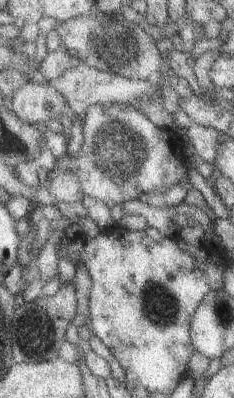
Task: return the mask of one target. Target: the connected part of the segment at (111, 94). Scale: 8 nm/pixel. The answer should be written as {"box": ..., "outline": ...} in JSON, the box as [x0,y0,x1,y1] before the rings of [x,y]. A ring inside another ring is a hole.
{"box":[47,63,161,125],"outline":[[[81,63],[75,68],[71,67],[58,79],[51,79],[47,84],[55,87],[59,92],[64,94],[64,97],[70,104],[71,113],[81,121],[81,125],[89,108],[97,103],[101,103],[102,105],[113,103],[132,104],[133,101],[144,99],[145,97],[151,97],[152,100],[159,100],[161,98],[160,91],[156,89],[153,79],[147,81],[130,79],[109,71],[102,71],[95,67],[90,67],[85,63]]]}

